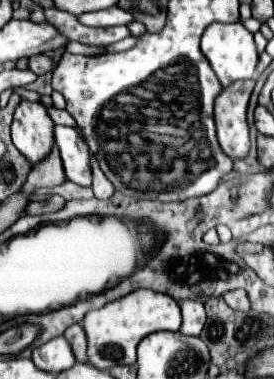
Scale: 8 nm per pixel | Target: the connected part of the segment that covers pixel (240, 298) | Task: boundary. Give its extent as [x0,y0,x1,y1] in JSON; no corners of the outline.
[223,290,251,310]

